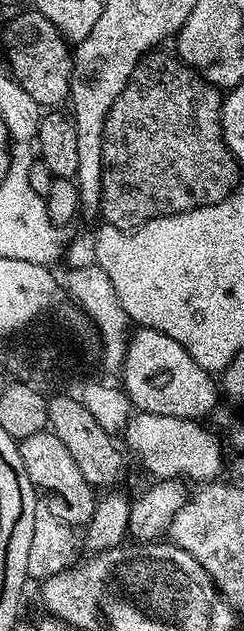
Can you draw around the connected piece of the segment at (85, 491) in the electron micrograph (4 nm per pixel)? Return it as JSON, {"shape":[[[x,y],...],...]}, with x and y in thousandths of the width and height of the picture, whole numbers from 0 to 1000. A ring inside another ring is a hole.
{"shape":[[[176,681],[98,694],[74,705],[82,726],[107,740],[115,758],[160,781],[209,786],[221,794],[197,799],[205,811],[230,815],[266,830],[291,834],[352,834],[381,821],[385,800],[393,797],[393,780],[365,764],[344,758],[328,739],[279,719],[262,700],[230,694],[230,688],[201,681]]]}

